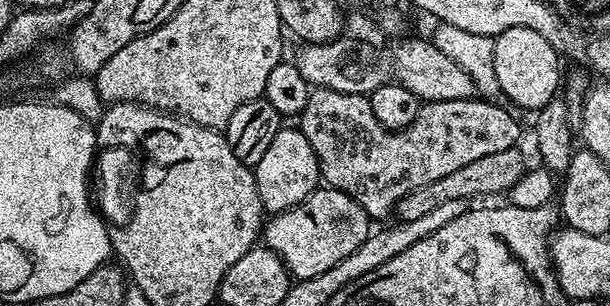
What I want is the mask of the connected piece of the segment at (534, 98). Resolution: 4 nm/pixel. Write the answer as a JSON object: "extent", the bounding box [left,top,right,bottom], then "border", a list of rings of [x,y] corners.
{"extent":[493,28,562,110],"border":[[[529,28],[506,30],[495,37],[493,52],[494,74],[497,76],[500,95],[509,105],[517,104],[520,108],[539,110],[548,105],[551,100],[557,99],[562,88],[561,57],[554,50],[554,46],[550,46],[550,42],[546,42],[546,38],[538,34],[538,30]]]}

